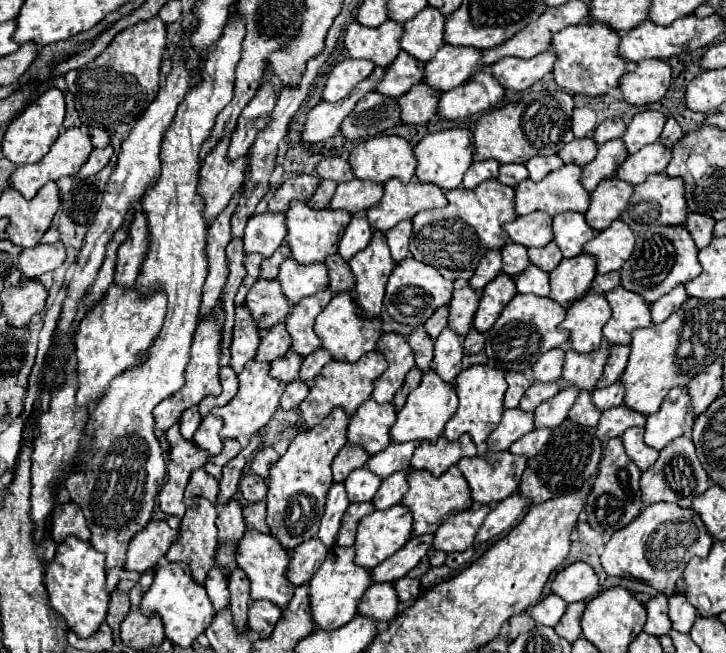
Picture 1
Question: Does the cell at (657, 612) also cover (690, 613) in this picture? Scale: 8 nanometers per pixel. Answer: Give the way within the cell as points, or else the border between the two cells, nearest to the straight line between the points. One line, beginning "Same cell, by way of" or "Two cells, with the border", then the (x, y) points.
Two cells, with the border (668, 596), (668, 614), (673, 624), (672, 629)

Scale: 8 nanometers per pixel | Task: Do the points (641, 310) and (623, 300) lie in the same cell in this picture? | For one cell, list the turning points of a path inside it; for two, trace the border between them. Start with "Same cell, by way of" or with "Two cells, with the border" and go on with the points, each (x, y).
Same cell, by way of (632, 309)

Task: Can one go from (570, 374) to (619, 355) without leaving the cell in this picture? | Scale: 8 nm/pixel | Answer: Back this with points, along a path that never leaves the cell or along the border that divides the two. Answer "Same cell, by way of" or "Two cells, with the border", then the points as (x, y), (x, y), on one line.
Two cells, with the border (594, 390), (595, 385), (599, 382), (599, 379), (601, 378), (603, 371), (605, 370), (607, 361), (609, 360), (609, 355), (611, 354), (612, 346)

